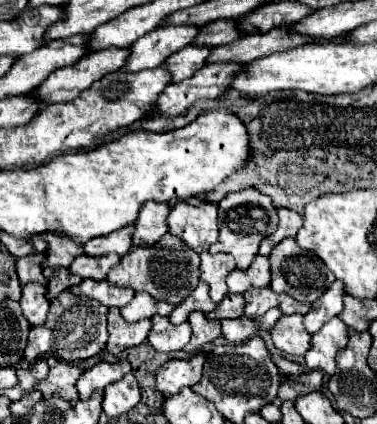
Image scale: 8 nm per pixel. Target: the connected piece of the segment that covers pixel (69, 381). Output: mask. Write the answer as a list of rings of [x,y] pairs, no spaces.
[[[54,363],[50,367],[50,373],[44,381],[40,381],[36,385],[38,391],[42,391],[44,397],[52,397],[52,395],[60,395],[62,399],[78,399],[78,391],[76,391],[76,381],[82,375],[82,369],[78,369],[76,365],[68,365],[68,363]]]

